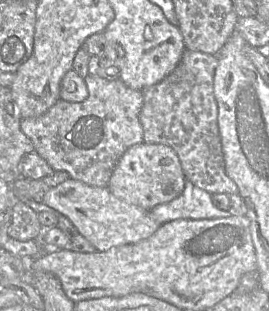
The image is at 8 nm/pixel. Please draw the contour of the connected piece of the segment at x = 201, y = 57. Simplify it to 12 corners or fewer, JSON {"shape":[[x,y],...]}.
{"shape":[[186,49],[142,91],[145,143],[187,180],[238,194],[214,96],[217,55]]}

